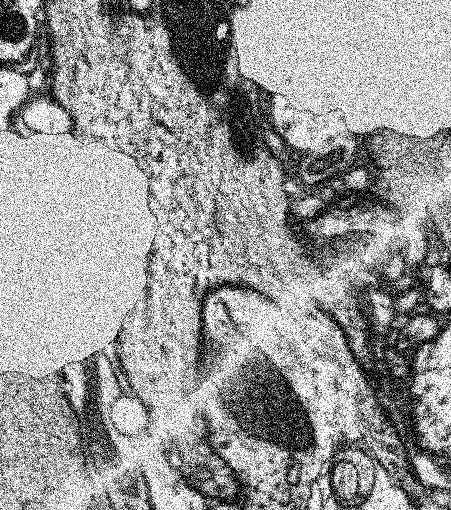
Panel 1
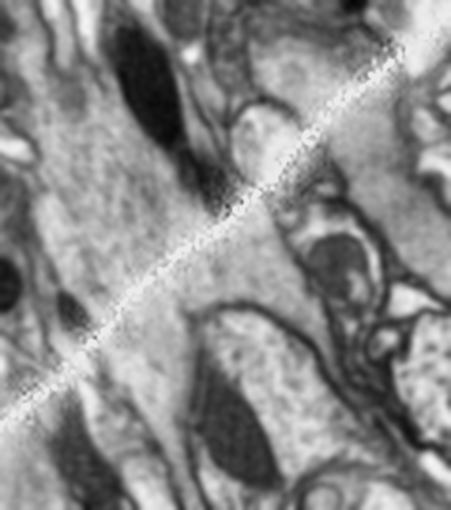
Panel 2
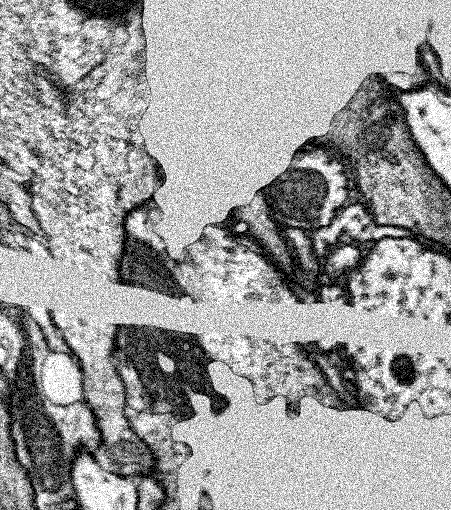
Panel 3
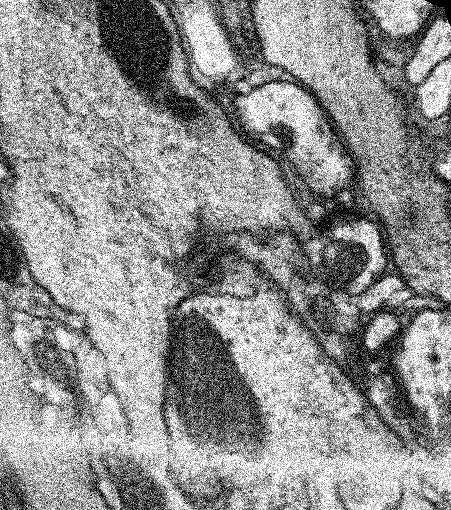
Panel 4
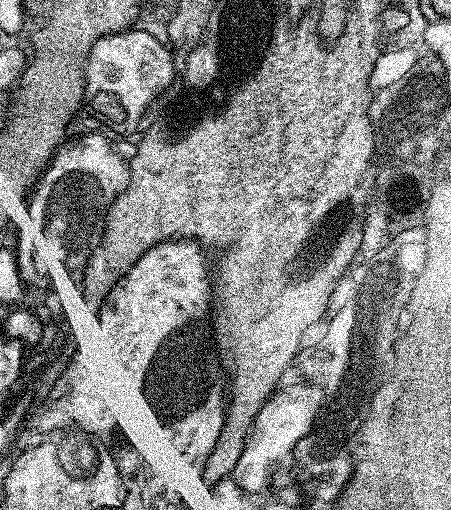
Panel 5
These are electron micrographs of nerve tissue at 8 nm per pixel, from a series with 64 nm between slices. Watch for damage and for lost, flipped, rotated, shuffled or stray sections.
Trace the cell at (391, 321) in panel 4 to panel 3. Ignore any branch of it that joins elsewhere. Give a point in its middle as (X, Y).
(402, 281)

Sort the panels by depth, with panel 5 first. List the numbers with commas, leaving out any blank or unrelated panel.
5, 2, 1, 3, 4

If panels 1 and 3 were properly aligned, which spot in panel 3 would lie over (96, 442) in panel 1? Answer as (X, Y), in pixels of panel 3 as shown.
(25, 419)

